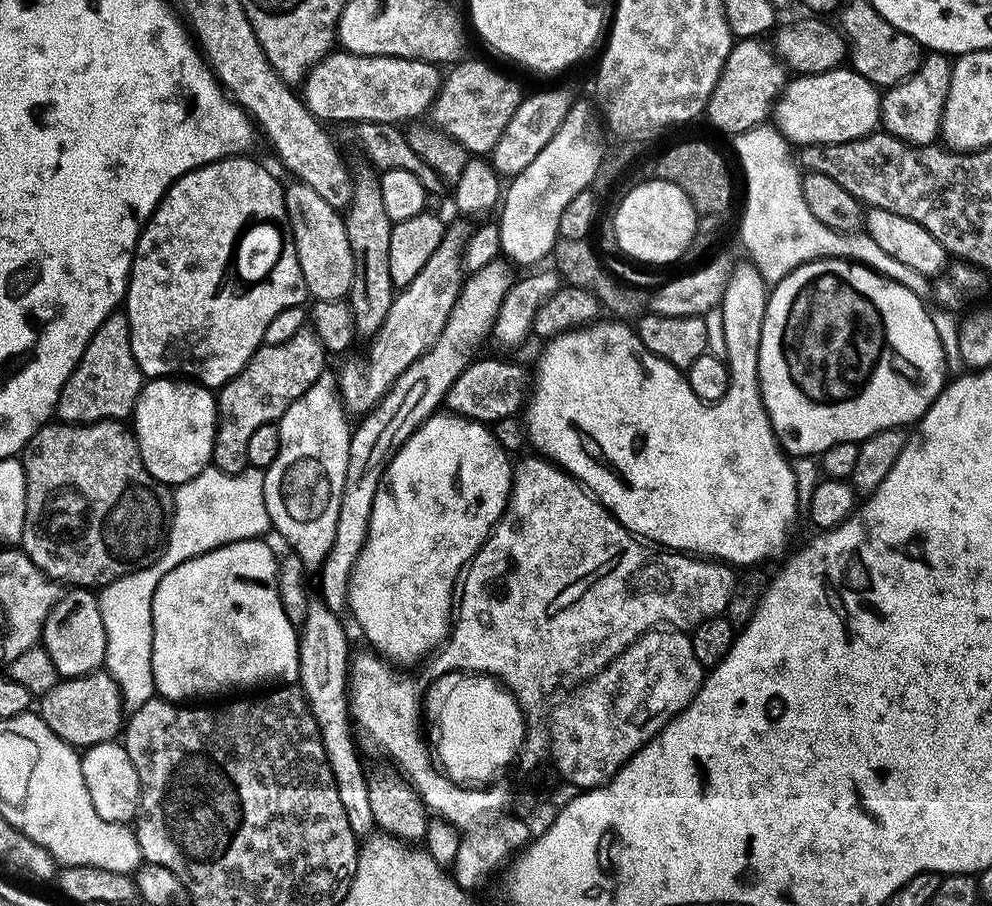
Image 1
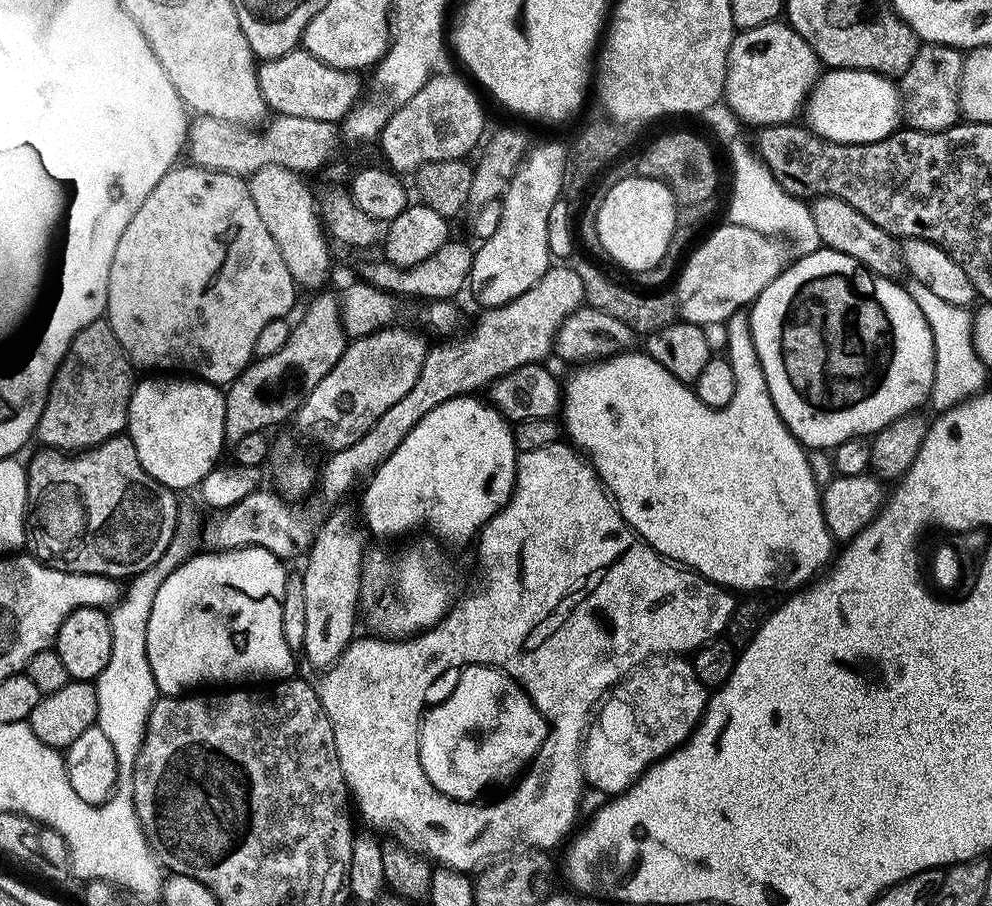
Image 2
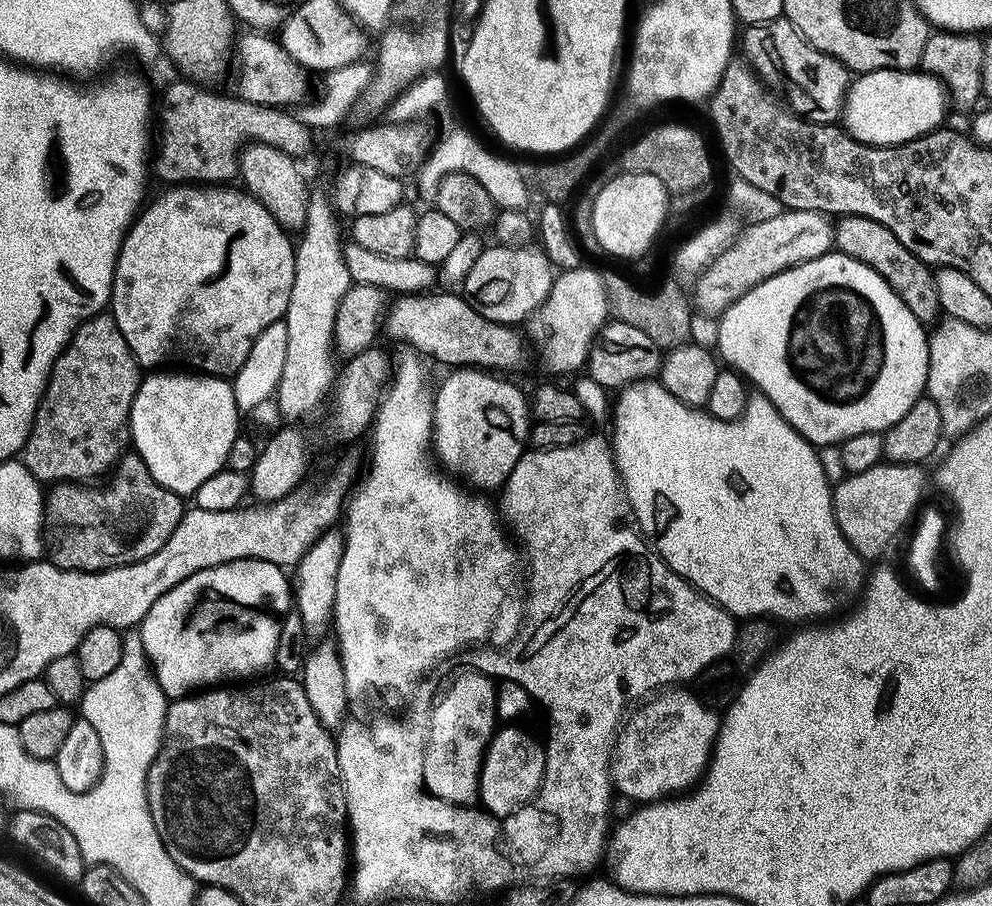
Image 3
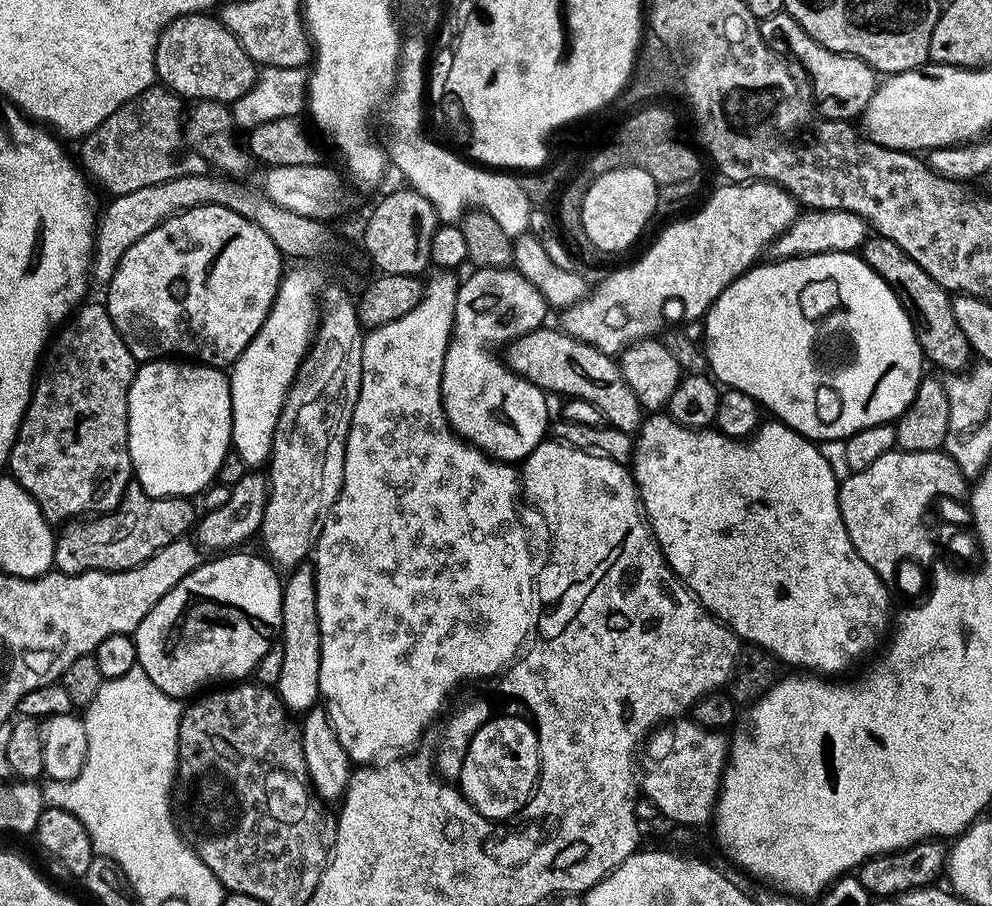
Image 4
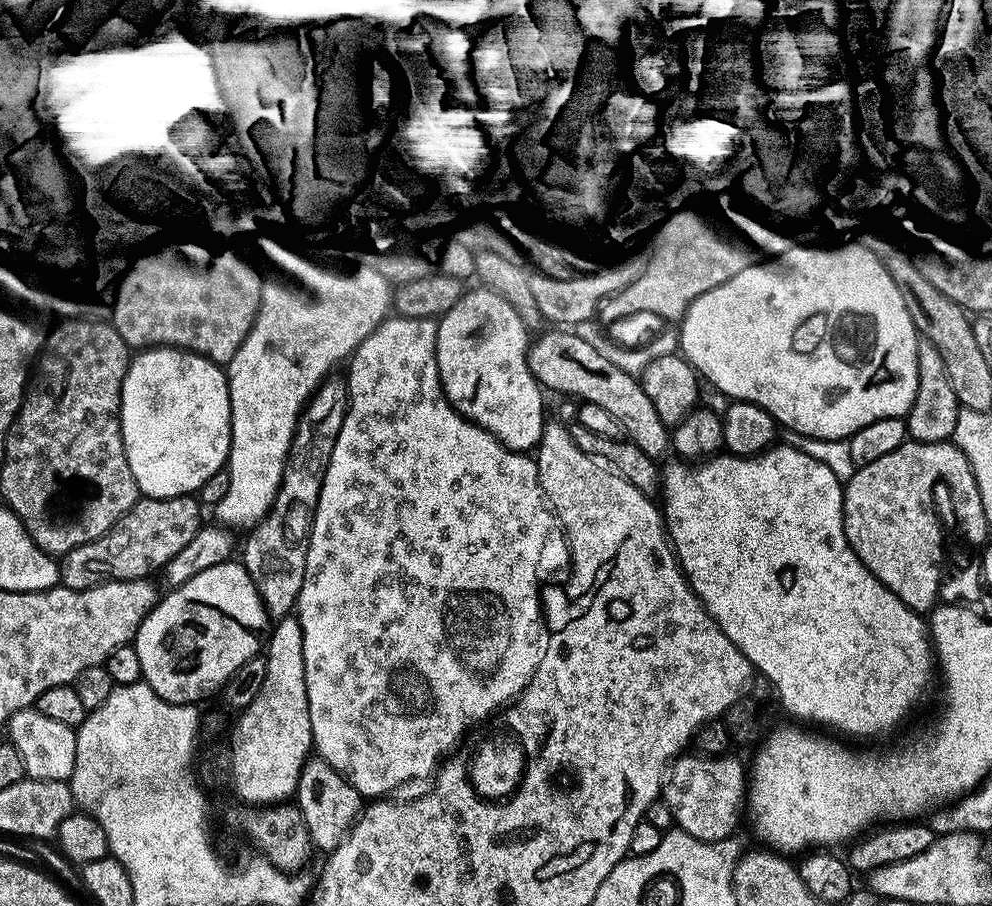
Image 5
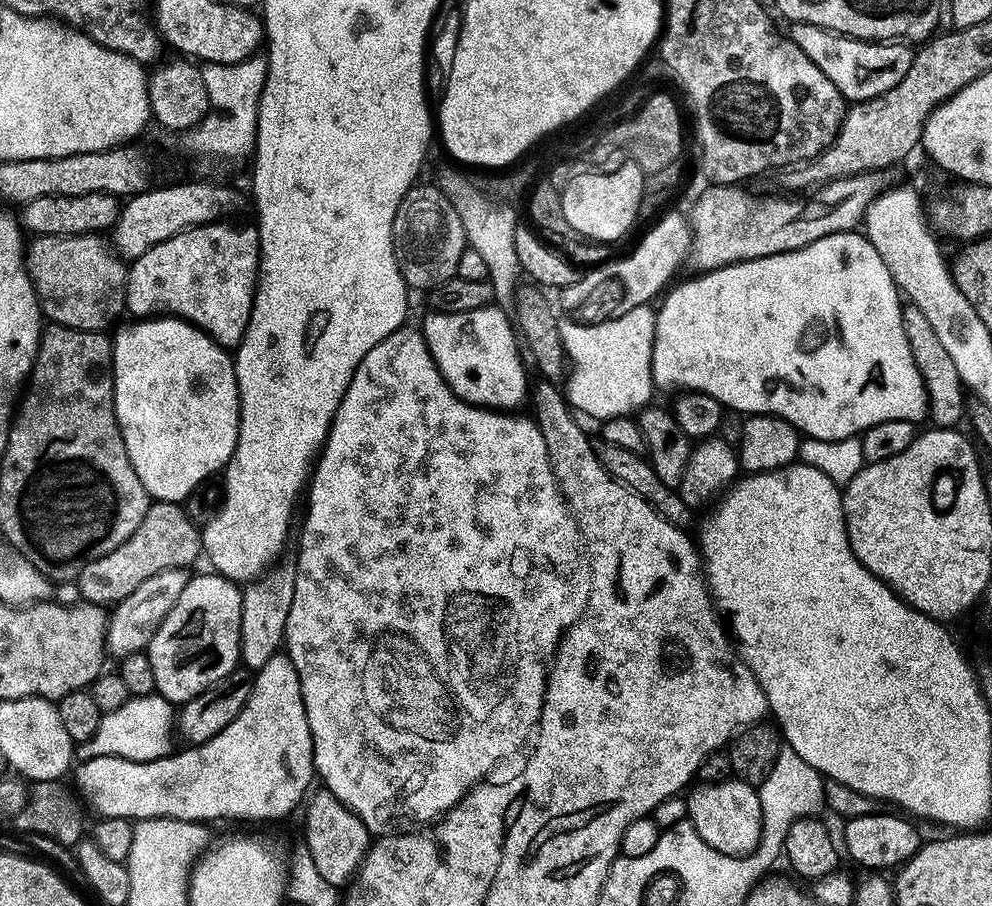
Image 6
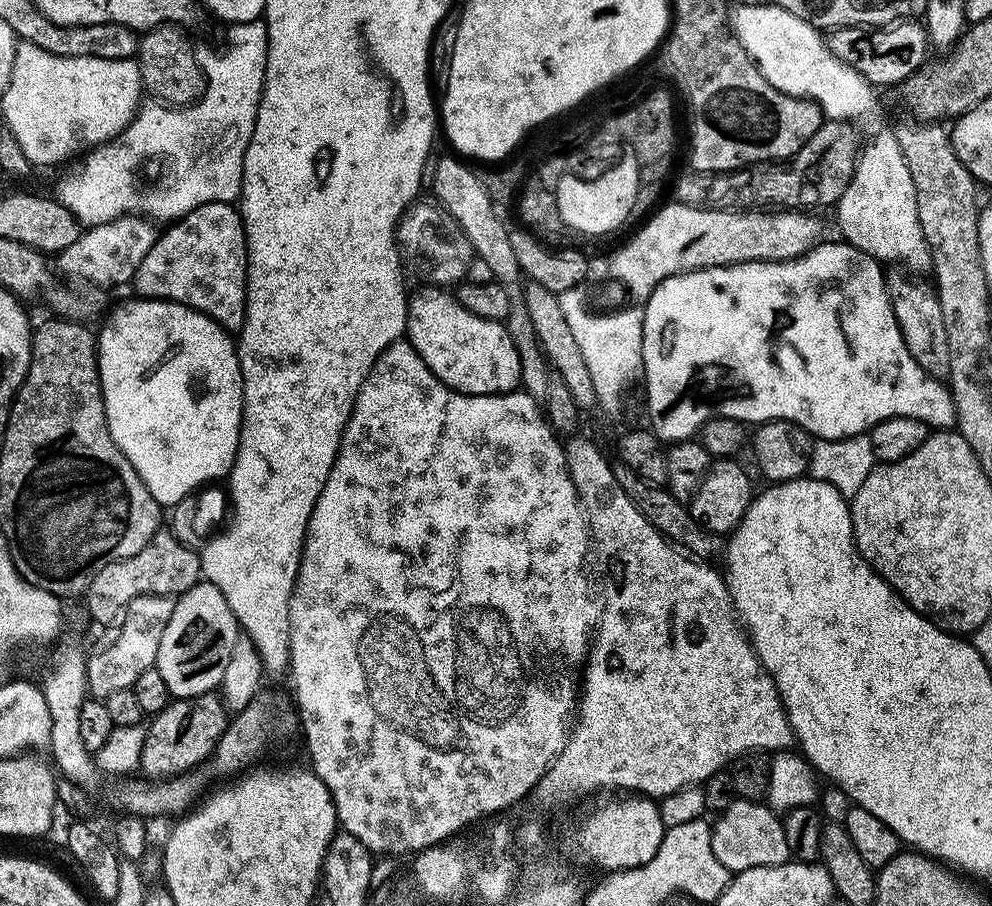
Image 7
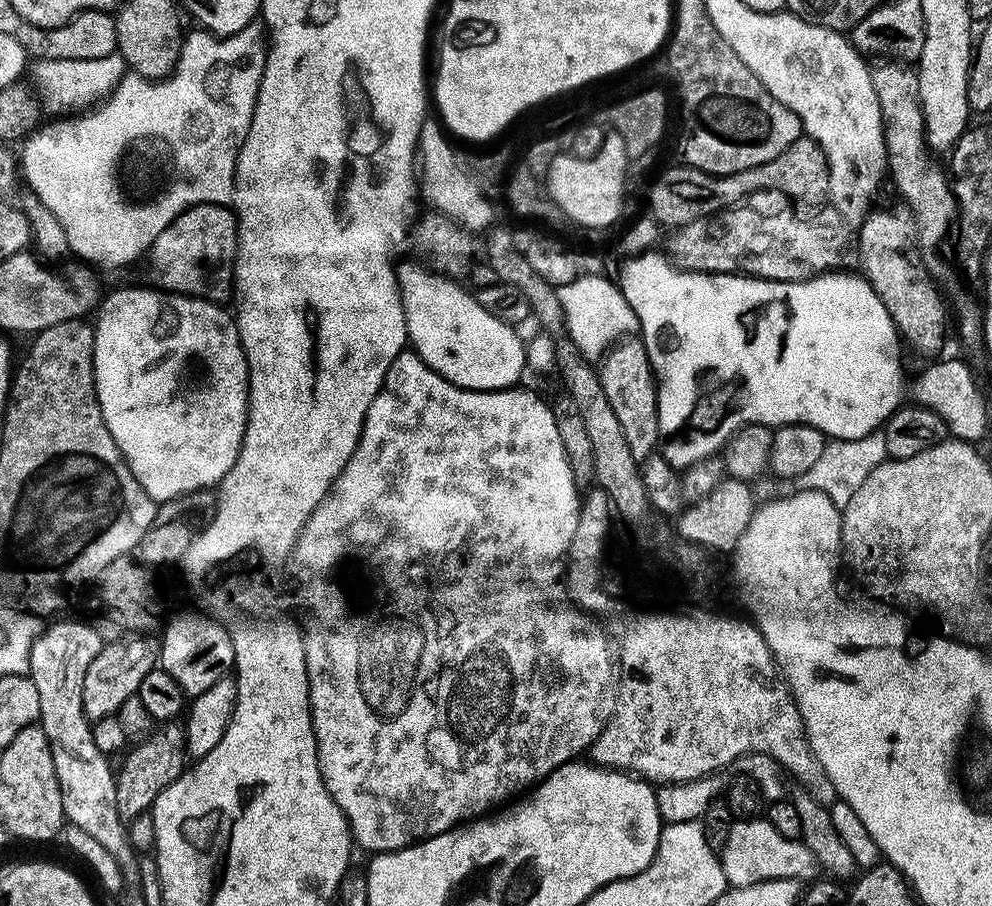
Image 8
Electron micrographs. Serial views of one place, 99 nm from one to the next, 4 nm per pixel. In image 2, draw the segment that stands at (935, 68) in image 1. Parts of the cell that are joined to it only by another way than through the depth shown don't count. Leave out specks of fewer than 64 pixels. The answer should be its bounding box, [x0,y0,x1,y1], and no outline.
[902,43,965,132]

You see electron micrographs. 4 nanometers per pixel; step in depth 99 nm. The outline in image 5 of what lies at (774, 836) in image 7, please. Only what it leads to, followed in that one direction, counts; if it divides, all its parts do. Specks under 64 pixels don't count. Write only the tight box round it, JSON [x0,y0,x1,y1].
[662,754,746,845]

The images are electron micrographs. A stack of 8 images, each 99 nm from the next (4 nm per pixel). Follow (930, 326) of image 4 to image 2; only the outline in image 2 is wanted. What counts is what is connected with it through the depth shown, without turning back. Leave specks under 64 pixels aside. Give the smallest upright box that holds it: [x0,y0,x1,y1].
[810,196,905,281]

